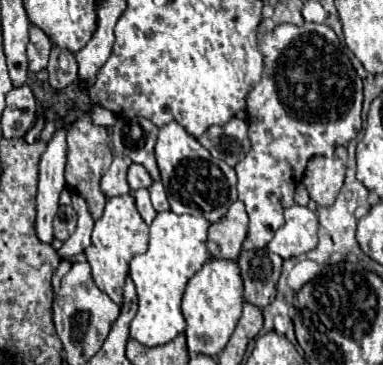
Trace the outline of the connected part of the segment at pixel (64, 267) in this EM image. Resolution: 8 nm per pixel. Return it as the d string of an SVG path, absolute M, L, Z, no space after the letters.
M64 260L60 262L59 266L55 270L55 273L51 281L54 293L56 293L59 290L61 279L70 271L71 267L72 263L69 261Z

